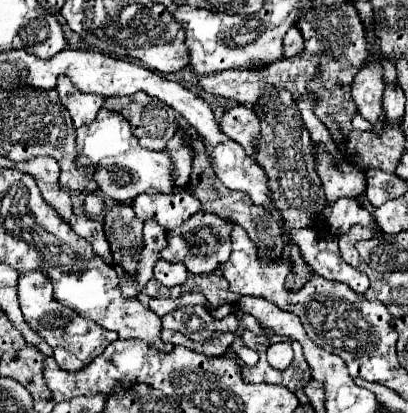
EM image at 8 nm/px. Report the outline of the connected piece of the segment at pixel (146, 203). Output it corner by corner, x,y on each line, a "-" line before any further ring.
178,190
172,194
156,192
154,196
152,194
138,196
132,202
132,208
142,220
154,218
160,226
172,230
200,210
200,200
196,200
196,196
190,196
190,192
186,190

